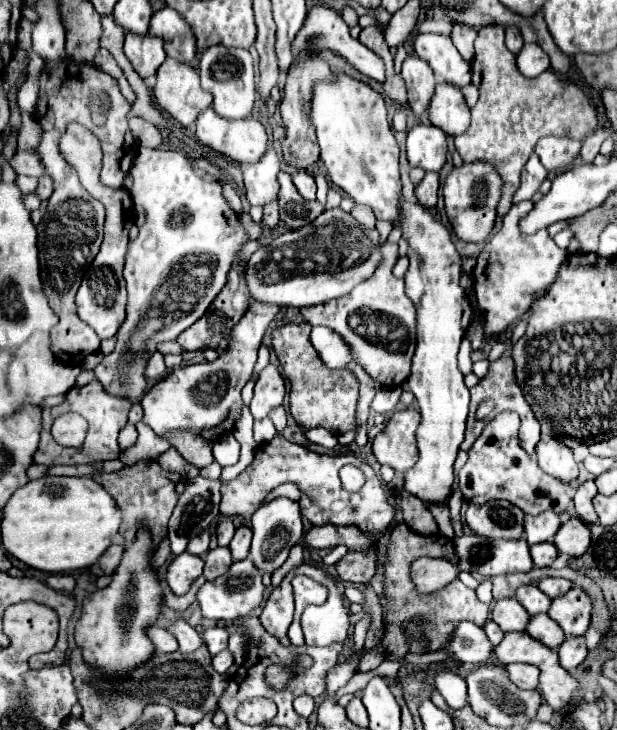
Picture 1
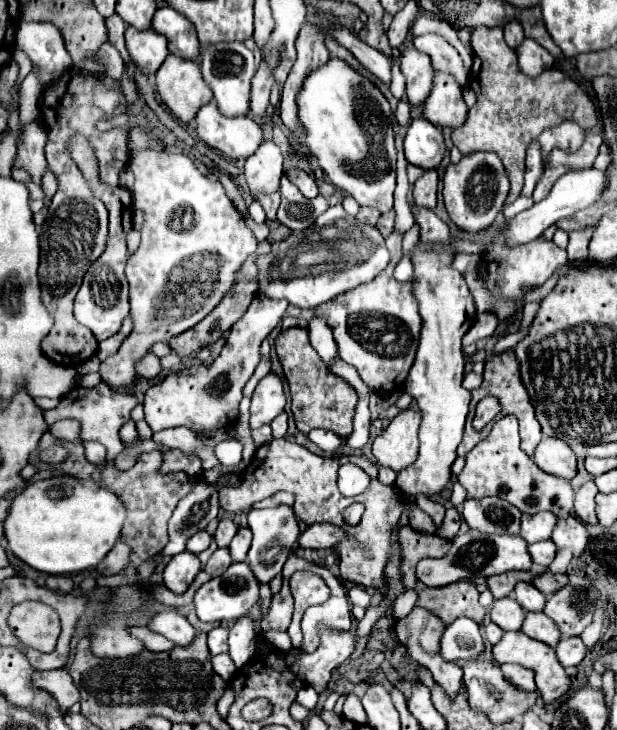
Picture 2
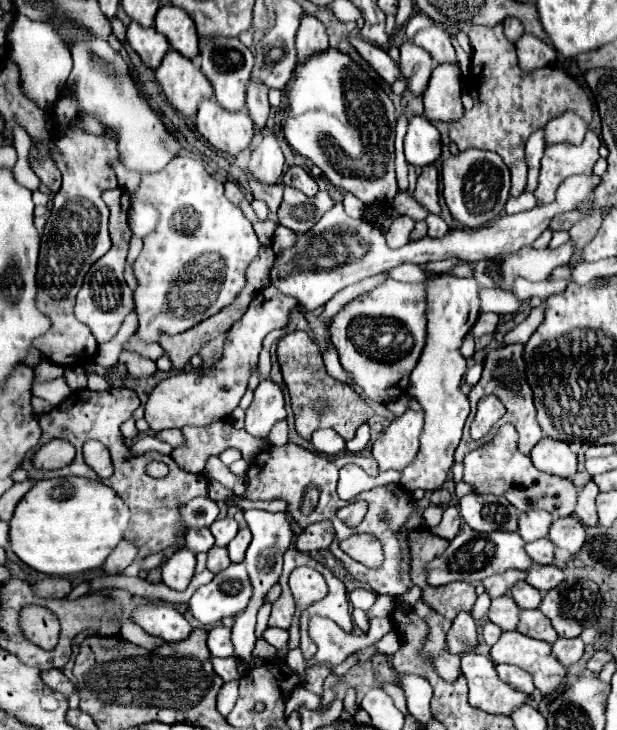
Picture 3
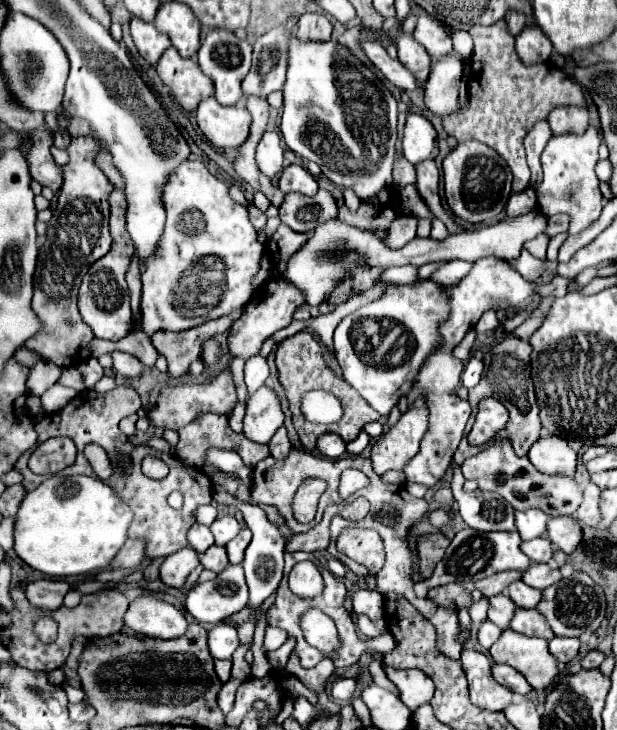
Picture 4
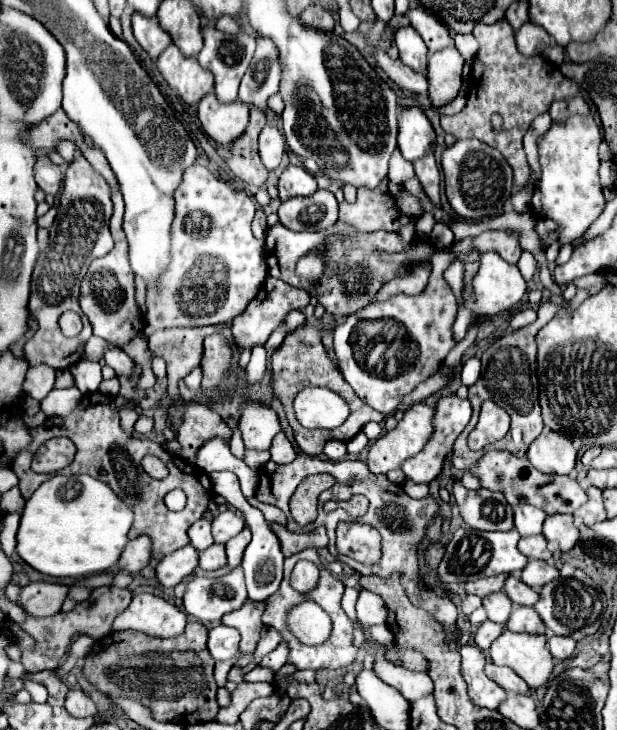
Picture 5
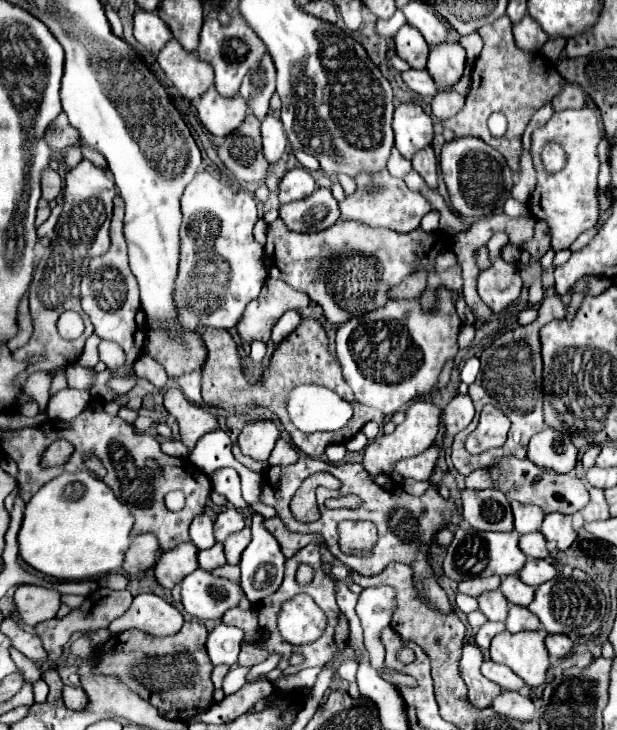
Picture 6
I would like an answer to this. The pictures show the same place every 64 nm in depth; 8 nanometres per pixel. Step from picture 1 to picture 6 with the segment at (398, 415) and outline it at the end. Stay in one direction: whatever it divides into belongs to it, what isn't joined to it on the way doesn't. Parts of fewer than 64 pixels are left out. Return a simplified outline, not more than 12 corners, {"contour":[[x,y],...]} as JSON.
{"contour":[[416,400],[390,436],[366,446],[364,468],[388,474],[394,462],[430,448],[440,408]]}

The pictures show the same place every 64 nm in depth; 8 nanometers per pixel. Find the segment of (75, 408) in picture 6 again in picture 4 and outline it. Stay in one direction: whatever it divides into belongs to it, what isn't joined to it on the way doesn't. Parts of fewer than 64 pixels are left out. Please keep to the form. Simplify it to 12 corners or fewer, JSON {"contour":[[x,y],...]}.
{"contour":[[54,384],[42,394],[46,414],[60,412],[78,392]]}

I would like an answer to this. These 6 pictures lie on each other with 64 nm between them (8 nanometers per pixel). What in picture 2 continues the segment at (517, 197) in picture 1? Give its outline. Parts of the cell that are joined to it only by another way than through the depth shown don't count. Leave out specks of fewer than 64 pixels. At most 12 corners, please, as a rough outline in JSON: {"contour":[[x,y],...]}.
{"contour":[[540,144],[526,150],[524,196],[532,196],[542,172]]}

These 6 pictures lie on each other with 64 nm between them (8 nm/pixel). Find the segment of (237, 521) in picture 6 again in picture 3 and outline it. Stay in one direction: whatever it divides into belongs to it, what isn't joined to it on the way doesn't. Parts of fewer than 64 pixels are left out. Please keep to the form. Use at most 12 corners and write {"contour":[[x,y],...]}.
{"contour":[[232,516],[216,520],[210,532],[216,546],[228,546],[238,534],[238,522]]}

